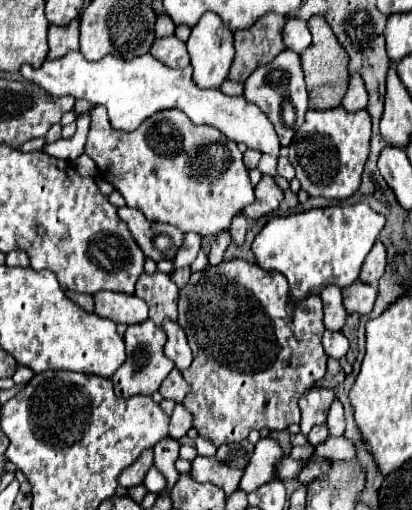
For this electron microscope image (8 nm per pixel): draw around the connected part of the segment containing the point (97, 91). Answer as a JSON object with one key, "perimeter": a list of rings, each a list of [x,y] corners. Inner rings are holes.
{"perimeter":[[[69,52],[59,60],[45,60],[39,70],[21,68],[21,76],[45,90],[51,98],[73,96],[75,100],[87,100],[93,106],[105,106],[109,122],[117,130],[137,130],[145,118],[161,110],[181,110],[193,124],[209,124],[221,130],[227,138],[247,148],[279,158],[279,138],[267,116],[253,104],[247,104],[243,96],[231,98],[219,92],[219,88],[197,88],[191,80],[191,66],[187,68],[165,68],[159,60],[145,54],[133,60],[101,58],[89,62],[81,58],[81,52]]]}

